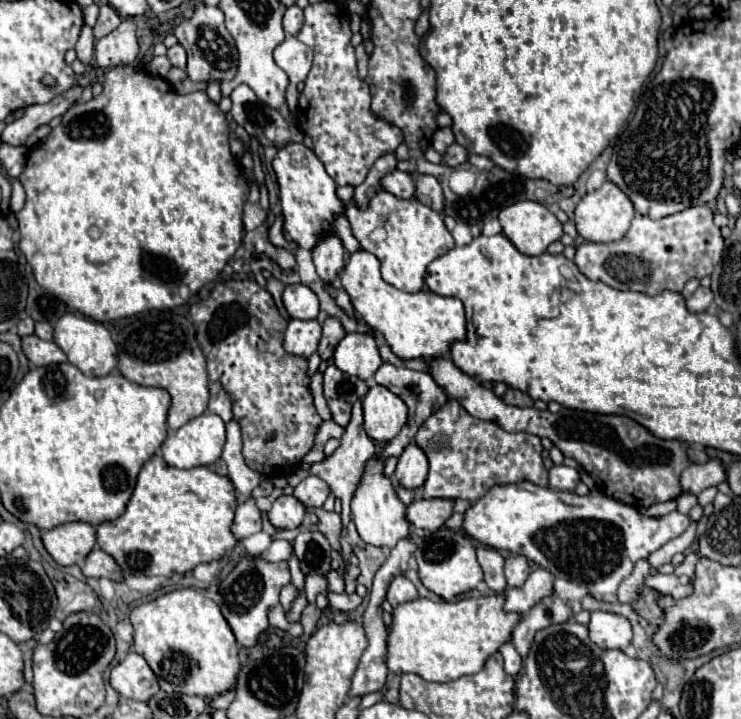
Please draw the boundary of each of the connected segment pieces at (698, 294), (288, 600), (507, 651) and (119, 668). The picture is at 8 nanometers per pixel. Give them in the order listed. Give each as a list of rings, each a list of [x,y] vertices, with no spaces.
[[[700,286],[700,288],[686,300],[686,308],[688,308],[690,312],[706,312],[708,306],[712,304],[712,298],[714,298],[712,290]]]
[[[288,584],[288,586],[282,588],[282,592],[280,592],[280,604],[282,604],[282,608],[284,608],[286,614],[290,612],[292,602],[298,598],[298,594],[300,594],[300,590],[294,584]]]
[[[504,642],[504,644],[500,646],[500,652],[502,652],[502,656],[504,656],[504,670],[506,670],[508,674],[516,676],[518,670],[522,668],[522,658],[520,658],[520,654],[516,652],[514,644],[512,644],[512,642]]]
[[[130,652],[122,662],[118,662],[110,672],[110,686],[124,698],[138,702],[148,702],[158,690],[158,682],[146,660]]]

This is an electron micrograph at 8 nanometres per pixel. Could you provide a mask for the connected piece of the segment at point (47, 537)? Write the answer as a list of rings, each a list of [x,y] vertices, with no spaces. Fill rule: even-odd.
[[[68,522],[52,530],[42,530],[44,548],[58,566],[82,562],[96,544],[96,530],[86,522]]]

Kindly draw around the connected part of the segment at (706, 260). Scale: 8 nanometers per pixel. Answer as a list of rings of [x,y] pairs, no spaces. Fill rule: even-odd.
[[[692,206],[660,220],[636,214],[630,230],[622,240],[610,244],[584,242],[576,246],[574,264],[586,278],[602,280],[616,290],[636,290],[648,296],[660,294],[664,290],[680,292],[690,278],[712,274],[714,266],[722,258],[724,238],[720,234],[720,228],[712,222],[712,216],[712,210],[706,206]]]

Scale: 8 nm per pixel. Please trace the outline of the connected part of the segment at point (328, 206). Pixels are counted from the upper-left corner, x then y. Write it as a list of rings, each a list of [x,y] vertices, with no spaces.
[[[286,144],[272,160],[278,180],[278,198],[284,216],[284,234],[300,248],[312,250],[336,214],[344,212],[344,202],[336,196],[336,182],[326,174],[322,162],[304,144]]]

